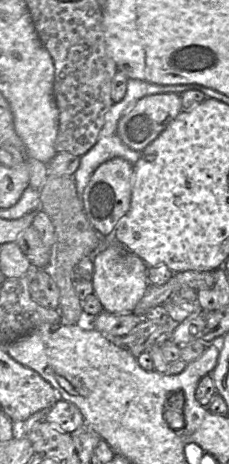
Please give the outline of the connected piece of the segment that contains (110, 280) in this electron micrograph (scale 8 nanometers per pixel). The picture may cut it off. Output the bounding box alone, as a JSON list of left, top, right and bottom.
[92,244,149,313]

